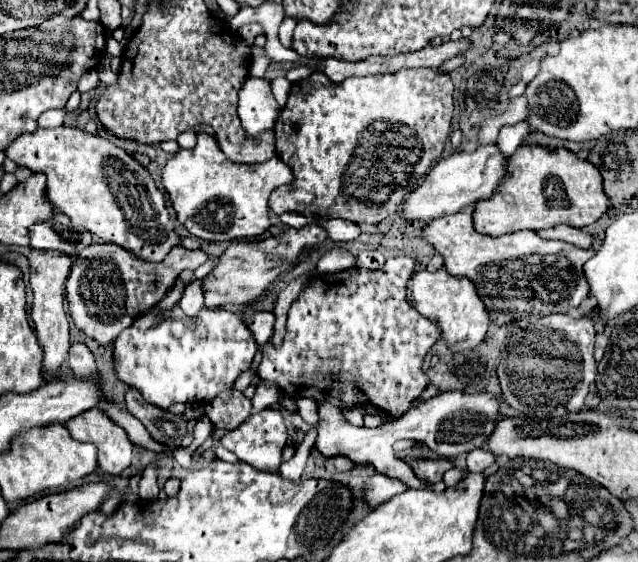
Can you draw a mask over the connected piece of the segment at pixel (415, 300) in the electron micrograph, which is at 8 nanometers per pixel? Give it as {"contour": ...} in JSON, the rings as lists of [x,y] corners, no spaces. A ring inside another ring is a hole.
{"contour":[[[444,268],[428,272],[420,270],[416,272],[408,282],[408,302],[426,318],[440,324],[442,328],[442,340],[450,346],[454,352],[464,352],[482,342],[486,336],[490,318],[486,304],[478,298],[478,292],[474,290],[474,282],[462,276],[450,276]]]}

